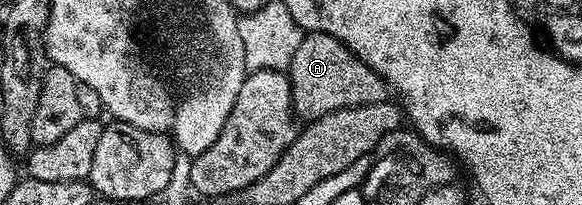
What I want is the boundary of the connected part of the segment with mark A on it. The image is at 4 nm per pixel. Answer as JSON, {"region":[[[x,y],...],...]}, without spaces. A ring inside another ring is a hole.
{"region":[[[306,33],[291,58],[287,73],[294,115],[305,124],[343,108],[386,101],[391,94],[384,80],[367,63],[330,34]]]}

